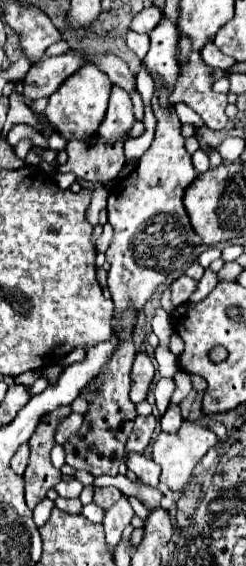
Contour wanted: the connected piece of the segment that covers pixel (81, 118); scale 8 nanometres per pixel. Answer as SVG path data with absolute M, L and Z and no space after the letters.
M86 63L72 77L68 77L66 83L62 83L56 93L50 95L50 103L44 113L52 121L54 131L57 132L58 129L64 141L74 141L74 139L88 141L94 137L102 119L106 117L110 91L112 91L112 85L106 73L102 73L94 63Z

